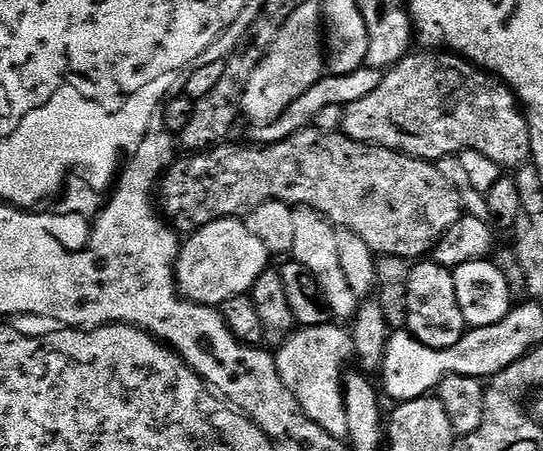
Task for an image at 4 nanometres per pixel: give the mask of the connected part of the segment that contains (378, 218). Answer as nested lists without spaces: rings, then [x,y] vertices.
[[[313,125],[278,143],[252,146],[236,147],[233,141],[229,141],[185,157],[189,159],[178,158],[160,176],[159,211],[171,221],[174,231],[192,233],[211,225],[216,219],[244,217],[251,209],[274,199],[280,203],[312,207],[334,228],[361,237],[378,256],[394,255],[397,259],[417,261],[428,256],[441,235],[463,218],[462,192],[443,177],[436,162],[428,159],[417,159],[414,155],[392,151],[389,147],[377,147],[373,143],[360,143],[348,139],[344,133],[330,133]]]

